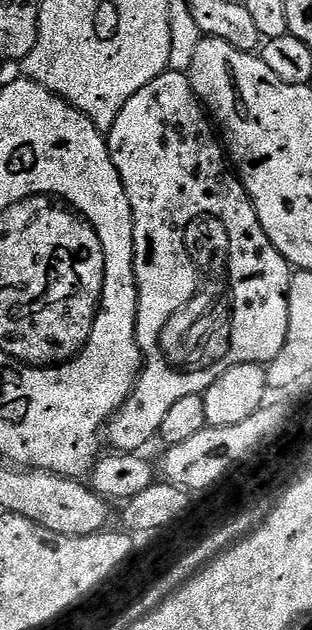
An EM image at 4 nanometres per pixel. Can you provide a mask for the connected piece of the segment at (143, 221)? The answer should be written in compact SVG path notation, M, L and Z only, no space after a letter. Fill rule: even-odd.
M169 70L158 78L154 78L154 82L142 86L142 90L138 90L138 94L134 94L134 98L130 98L130 102L126 102L126 106L122 106L122 114L118 114L118 118L114 118L114 126L106 133L110 158L122 178L122 186L126 190L126 198L130 198L130 210L134 218L134 274L138 286L136 341L142 357L142 367L140 376L136 379L136 389L106 425L107 443L109 440L116 452L136 454L144 450L151 440L155 441L159 437L160 427L163 420L166 419L167 412L178 401L182 398L201 395L214 381L222 378L222 374L226 374L226 370L239 364L262 364L265 366L271 364L274 358L278 358L278 350L282 350L282 346L286 342L288 291L294 269L288 263L287 258L276 249L274 242L270 242L270 238L266 238L266 230L262 230L262 222L258 222L258 214L246 194L244 185L240 183L240 177L230 167L225 145L218 139L214 128L214 133L212 133L211 127L213 128L213 125L206 115L206 109L194 94L187 75Z

